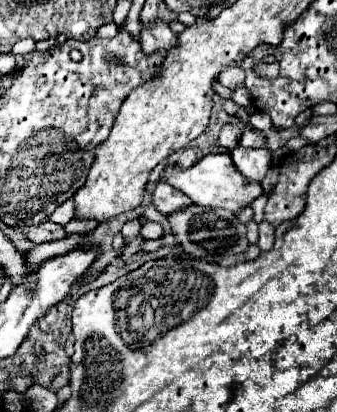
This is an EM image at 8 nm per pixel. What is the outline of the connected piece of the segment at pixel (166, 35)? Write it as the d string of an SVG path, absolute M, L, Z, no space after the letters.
M158 20L152 26L142 26L140 46L142 46L144 54L152 56L154 52L170 50L170 46L174 46L174 38L176 38L176 34L170 30L170 26L166 22Z

